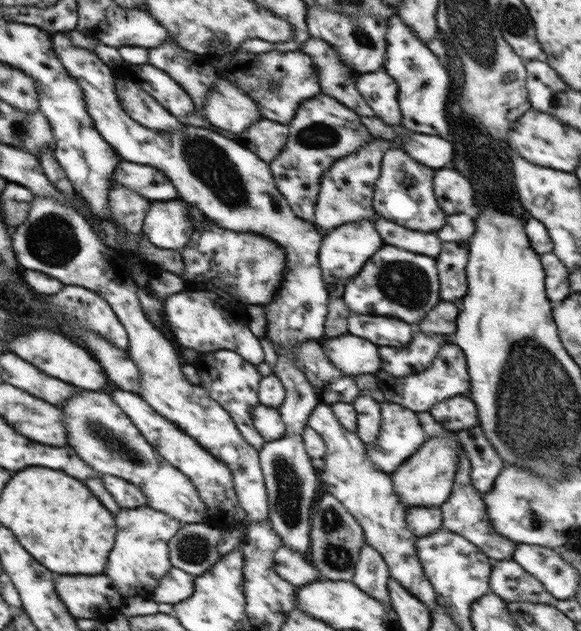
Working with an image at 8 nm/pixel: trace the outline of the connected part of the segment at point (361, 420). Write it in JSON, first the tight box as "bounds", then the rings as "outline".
{"bounds":[352,394,381,445],"outline":[[[360,394],[352,402],[357,412],[356,434],[366,445],[373,445],[381,427],[381,406],[369,394]]]}

